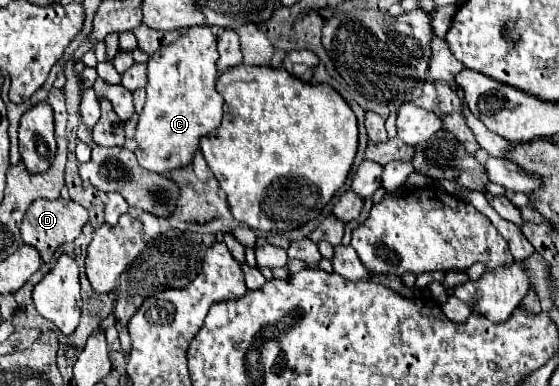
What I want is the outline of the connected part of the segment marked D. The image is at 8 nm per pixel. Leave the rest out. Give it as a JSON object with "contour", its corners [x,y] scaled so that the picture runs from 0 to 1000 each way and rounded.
{"contour":[[[114,513],[64,518],[61,528],[54,528],[39,570],[39,627],[64,642],[75,663],[75,679],[86,684],[104,637],[111,637],[114,627],[132,627],[143,611],[154,570],[157,570],[157,549],[143,528],[132,528],[129,518],[114,518]]]}

